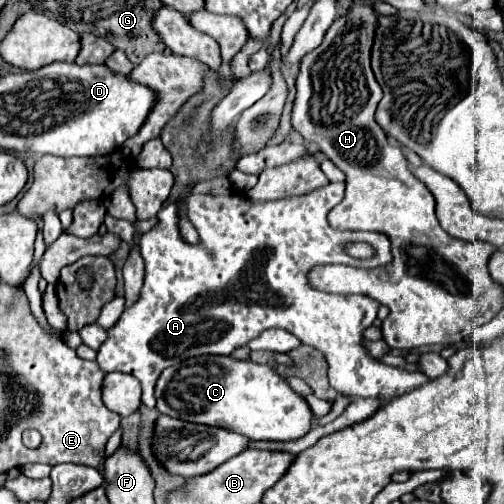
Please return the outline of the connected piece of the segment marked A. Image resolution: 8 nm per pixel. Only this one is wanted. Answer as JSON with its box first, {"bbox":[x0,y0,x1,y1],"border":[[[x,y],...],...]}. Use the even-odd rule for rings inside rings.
{"bbox":[98,184,430,408],"border":[[[328,184],[324,186],[324,190],[314,190],[314,194],[306,194],[302,198],[284,198],[280,202],[248,202],[242,194],[232,194],[232,196],[186,196],[182,200],[184,208],[186,208],[186,218],[190,220],[190,224],[194,224],[194,228],[198,230],[200,234],[200,242],[198,244],[188,244],[182,236],[180,236],[180,208],[176,206],[176,202],[164,206],[158,214],[160,218],[160,226],[156,226],[156,230],[144,234],[144,238],[140,240],[140,254],[144,258],[144,264],[146,264],[146,276],[144,276],[144,286],[140,290],[140,298],[138,302],[134,302],[132,306],[128,306],[122,316],[118,318],[118,322],[108,328],[108,338],[104,340],[104,344],[100,346],[98,350],[98,366],[104,370],[104,372],[126,372],[126,374],[132,374],[134,378],[140,380],[142,384],[142,404],[146,404],[148,408],[154,408],[156,400],[154,400],[154,384],[156,384],[156,378],[160,376],[160,372],[168,366],[174,366],[174,364],[180,364],[184,362],[186,358],[192,358],[192,356],[202,356],[202,354],[214,354],[214,356],[230,356],[236,348],[242,348],[242,346],[248,346],[250,340],[258,338],[264,330],[268,328],[284,328],[288,332],[292,332],[302,344],[308,344],[316,350],[320,350],[328,362],[328,380],[330,380],[330,386],[350,398],[350,400],[356,400],[356,398],[378,398],[378,400],[390,400],[390,398],[398,398],[406,392],[412,392],[424,384],[430,382],[430,378],[422,372],[406,372],[402,368],[396,368],[396,366],[388,366],[384,362],[380,362],[378,358],[374,358],[366,348],[364,348],[364,330],[368,326],[372,326],[372,322],[376,320],[376,314],[378,314],[378,308],[380,304],[370,298],[370,296],[364,296],[364,294],[352,294],[352,296],[338,296],[338,294],[324,294],[324,292],[318,292],[318,290],[312,290],[306,282],[306,272],[312,268],[312,264],[350,264],[350,266],[356,266],[356,268],[366,268],[366,270],[372,270],[372,268],[380,268],[380,266],[386,266],[392,262],[392,252],[390,252],[390,240],[380,234],[380,232],[338,232],[334,228],[330,228],[328,224],[328,212],[344,198],[344,184]],[[344,242],[368,242],[376,248],[376,256],[370,258],[370,260],[356,260],[356,258],[350,258],[346,252],[344,252]]]}

